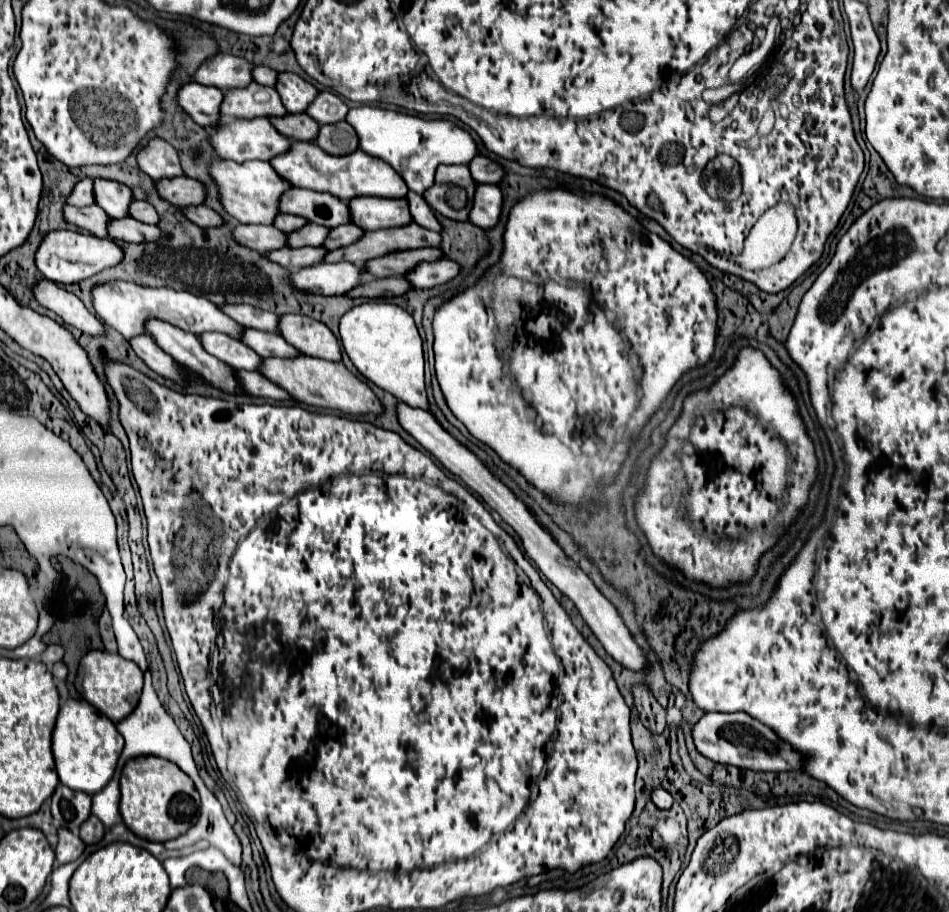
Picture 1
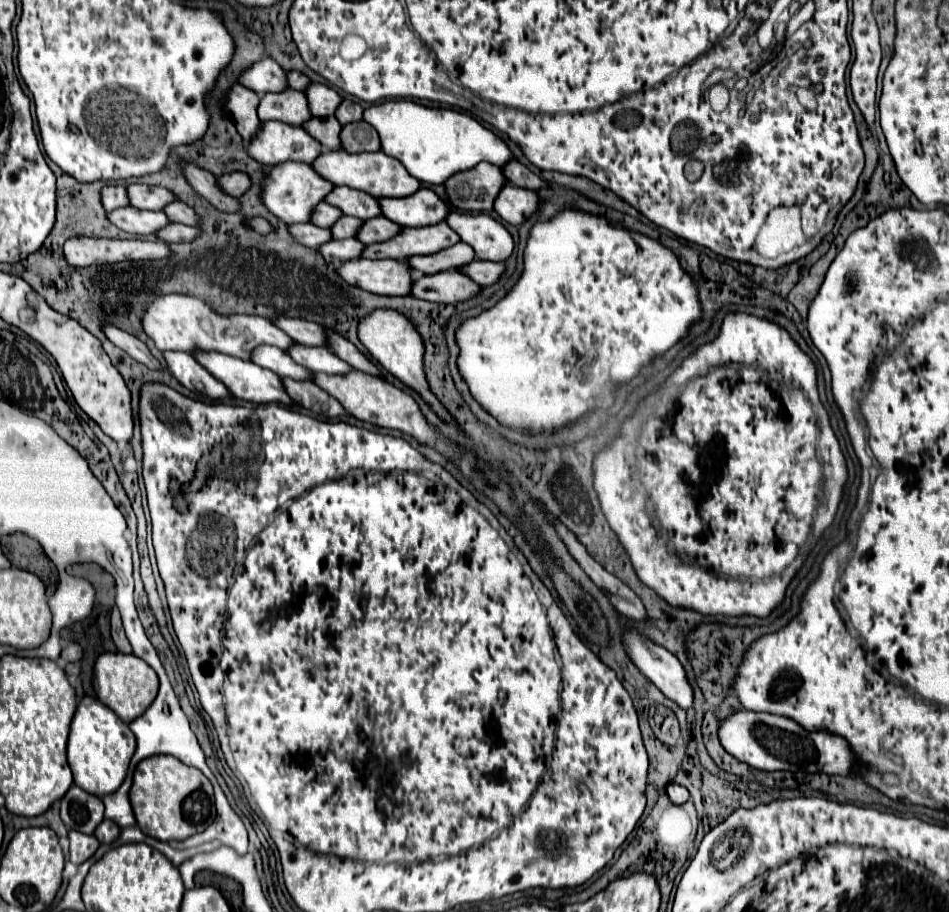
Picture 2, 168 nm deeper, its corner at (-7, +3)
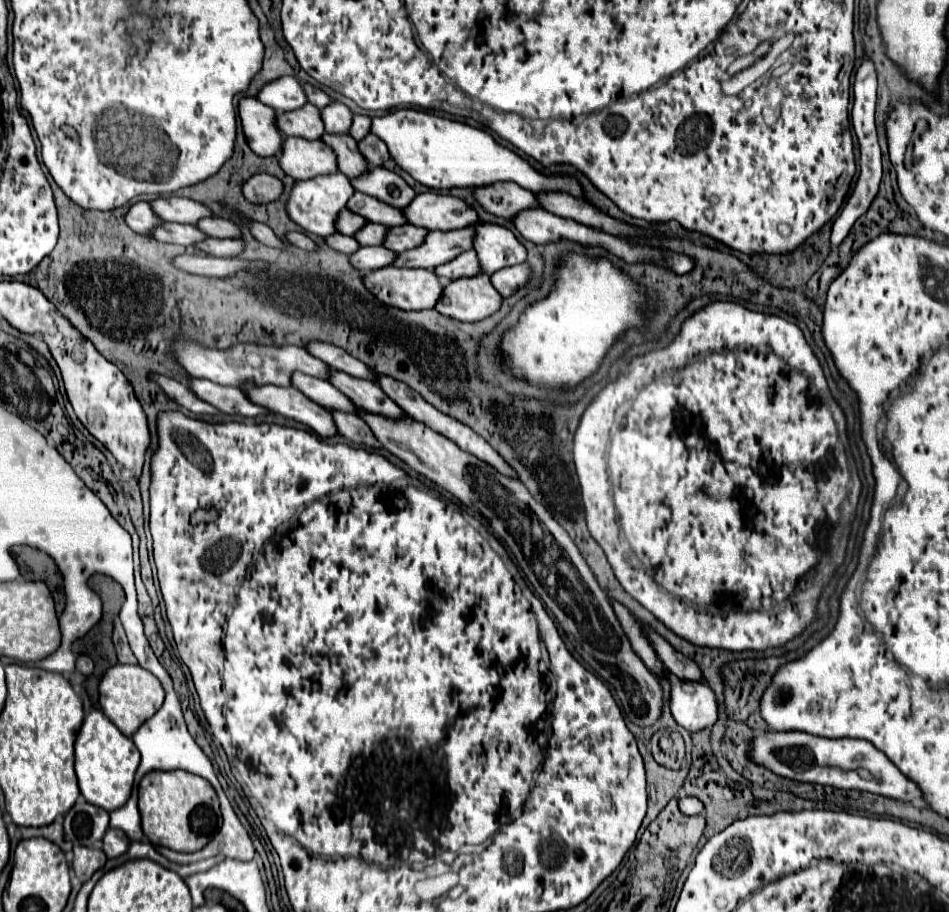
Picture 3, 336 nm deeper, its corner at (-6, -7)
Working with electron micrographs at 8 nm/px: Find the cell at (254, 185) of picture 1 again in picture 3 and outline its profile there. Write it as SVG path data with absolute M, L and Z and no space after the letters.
M332 173L332 175L318 175L306 181L296 181L292 187L292 193L286 201L286 213L290 221L298 223L304 233L316 235L316 237L326 237L334 233L334 219L338 213L346 207L346 201L354 195L354 189L350 185L350 179L346 175Z

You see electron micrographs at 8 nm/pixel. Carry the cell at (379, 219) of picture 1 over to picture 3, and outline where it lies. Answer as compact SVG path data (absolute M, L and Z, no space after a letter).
M434 191L416 195L416 199L402 213L406 215L406 223L424 227L428 231L462 229L478 221L476 211L462 199L452 195L438 195Z

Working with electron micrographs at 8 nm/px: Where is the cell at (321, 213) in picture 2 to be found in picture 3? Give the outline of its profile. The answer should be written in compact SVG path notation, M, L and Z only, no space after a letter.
M344 209L342 213L338 213L338 231L342 235L354 235L354 231L358 231L360 227L364 227L366 219L362 219L360 215Z

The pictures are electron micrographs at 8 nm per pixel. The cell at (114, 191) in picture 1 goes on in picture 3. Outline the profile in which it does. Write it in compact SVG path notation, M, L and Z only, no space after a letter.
M158 197L150 201L150 207L154 207L156 215L162 215L162 221L176 221L176 223L198 223L198 219L212 215L210 209L204 205L184 199L184 197Z

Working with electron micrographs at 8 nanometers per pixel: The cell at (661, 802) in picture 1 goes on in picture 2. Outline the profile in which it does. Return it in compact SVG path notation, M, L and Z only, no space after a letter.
M671 783L671 785L667 787L667 795L669 795L669 799L671 799L675 805L681 805L681 803L685 803L685 801L689 799L689 791L687 791L685 787L677 785L677 783Z

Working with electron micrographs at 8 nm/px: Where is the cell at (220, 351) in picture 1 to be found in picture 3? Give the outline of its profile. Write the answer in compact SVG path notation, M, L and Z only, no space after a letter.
M294 375L294 389L302 391L308 399L316 401L322 407L330 407L330 409L338 409L344 413L354 413L356 405L342 395L336 387L332 387L328 381L322 379L314 379L308 375Z

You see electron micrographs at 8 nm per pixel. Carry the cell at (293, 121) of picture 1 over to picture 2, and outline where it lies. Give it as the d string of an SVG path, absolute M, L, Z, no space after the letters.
M313 117L311 121L307 121L307 125L303 125L303 129L307 129L307 133L311 133L311 137L315 137L327 151L343 149L341 139L339 139L343 125L335 117L327 117L323 121Z

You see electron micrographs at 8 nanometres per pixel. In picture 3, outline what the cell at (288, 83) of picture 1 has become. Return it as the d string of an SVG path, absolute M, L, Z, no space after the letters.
M332 101L322 109L322 121L328 133L348 133L348 127L352 123L352 111L346 105Z

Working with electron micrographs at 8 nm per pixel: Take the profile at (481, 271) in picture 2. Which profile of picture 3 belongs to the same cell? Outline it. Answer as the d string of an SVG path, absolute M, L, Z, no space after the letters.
M522 263L522 265L514 265L514 267L506 267L506 269L496 271L490 281L502 297L508 297L528 281L528 275L530 275L530 269L526 263Z

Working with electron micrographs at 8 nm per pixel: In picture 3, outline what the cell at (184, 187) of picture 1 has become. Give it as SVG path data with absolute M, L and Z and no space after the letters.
M268 173L252 175L244 185L242 185L242 195L250 203L270 203L278 199L282 193L282 183Z

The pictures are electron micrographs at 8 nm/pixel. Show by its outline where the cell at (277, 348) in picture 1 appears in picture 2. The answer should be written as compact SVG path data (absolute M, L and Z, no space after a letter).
M295 345L291 349L291 359L297 361L299 365L311 369L313 373L327 373L327 375L347 375L353 371L351 365L341 361L333 351L327 347L303 347Z

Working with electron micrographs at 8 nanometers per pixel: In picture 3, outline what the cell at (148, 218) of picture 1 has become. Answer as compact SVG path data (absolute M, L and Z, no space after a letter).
M210 217L210 219L202 219L202 223L196 223L196 227L200 231L206 231L208 237L238 237L240 235L240 225L230 221L230 219L218 219L218 217Z

